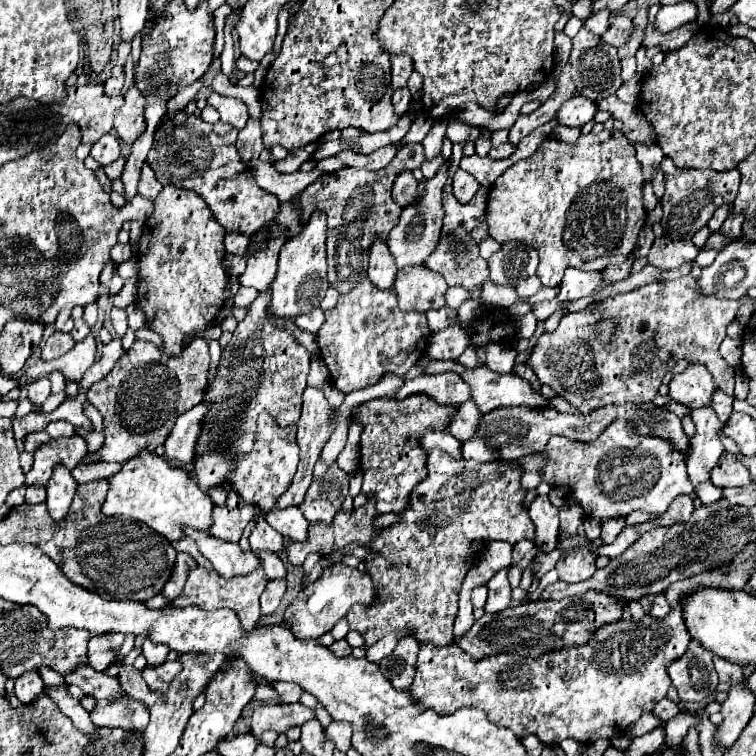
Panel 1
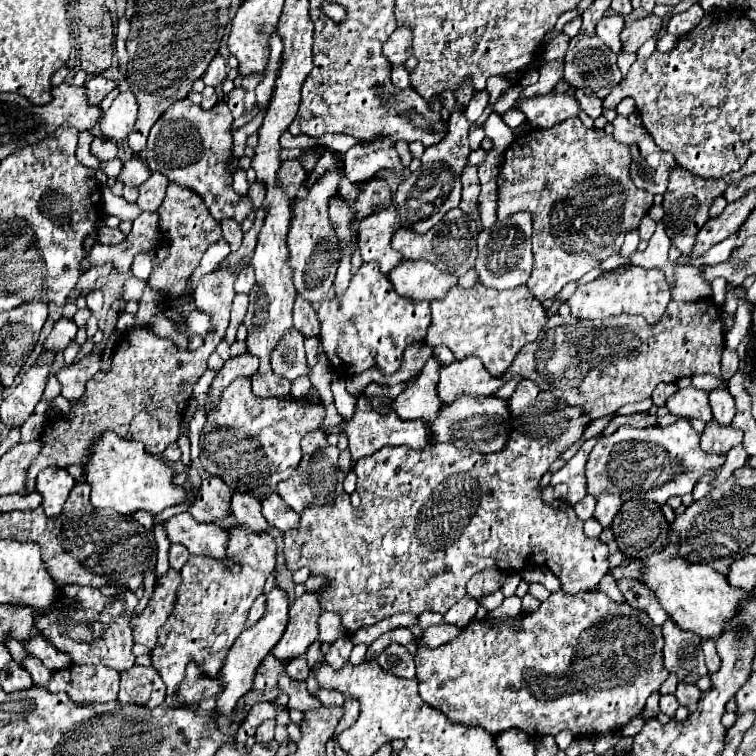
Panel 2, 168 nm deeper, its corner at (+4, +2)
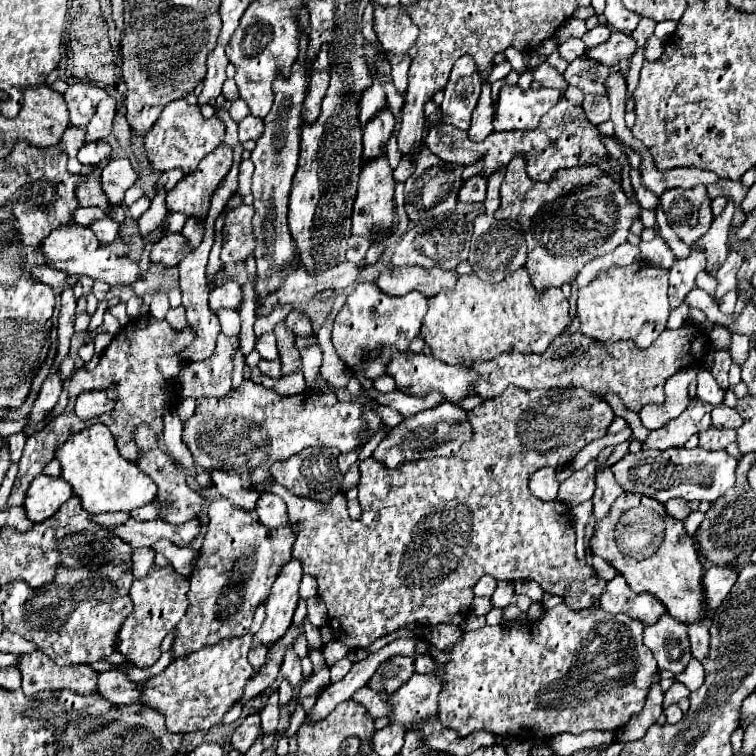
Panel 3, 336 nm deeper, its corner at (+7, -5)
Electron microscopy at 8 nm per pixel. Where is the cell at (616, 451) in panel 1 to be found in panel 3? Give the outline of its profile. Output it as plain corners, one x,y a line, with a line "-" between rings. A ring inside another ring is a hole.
669,449
669,451
639,451
629,453
621,463
617,463
619,469
617,481
621,481
621,487
625,491
641,491
661,503
681,497
687,501
717,501
729,487
735,485
735,469
739,465
739,459
731,457
727,451
707,451
707,449

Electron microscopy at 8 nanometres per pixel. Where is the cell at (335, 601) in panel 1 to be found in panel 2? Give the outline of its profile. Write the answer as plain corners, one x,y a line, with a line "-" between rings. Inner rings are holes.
306,592
304,596
296,598
292,604
290,604
290,620
288,620
288,626
286,626
286,632
284,636
280,638
280,642
272,648
272,654
278,658
278,660
288,660
288,656
296,658
300,654
304,654
308,650
308,646
318,638
318,620
322,616
322,606
320,606
320,592

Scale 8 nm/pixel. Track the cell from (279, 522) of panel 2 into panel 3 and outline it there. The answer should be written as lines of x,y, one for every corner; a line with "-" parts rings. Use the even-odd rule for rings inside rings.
265,493
265,495
259,497
257,515
259,515
261,523
265,523
267,527
279,527
281,523
287,521
285,503
273,493

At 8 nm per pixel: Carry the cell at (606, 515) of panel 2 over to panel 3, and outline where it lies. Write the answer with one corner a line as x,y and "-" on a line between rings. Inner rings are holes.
605,467
603,471
597,473
595,477
595,495
593,495
593,509
597,519
605,517
609,507
613,505
613,501
623,493
623,487
615,481
615,475
611,471
611,467

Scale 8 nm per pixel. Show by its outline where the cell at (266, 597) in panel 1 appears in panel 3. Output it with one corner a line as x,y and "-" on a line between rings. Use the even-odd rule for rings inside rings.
251,633
201,647
199,651
189,653
187,657
173,659
163,673
137,685
139,691
143,691
143,705
159,711
165,717
167,729
171,733
195,733
211,729
213,725
221,723
223,715
235,705
241,695
241,689
253,673
253,667
247,661
249,647

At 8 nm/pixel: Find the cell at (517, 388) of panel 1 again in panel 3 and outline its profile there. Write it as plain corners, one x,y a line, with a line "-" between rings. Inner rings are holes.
397,349
391,353
391,359
385,367
385,373
389,373
395,379
397,389
405,395
423,397
431,391
439,391
451,403
459,403
463,397
471,395
473,381
477,379
477,375
473,375
473,371
465,369
463,365
447,365
447,363
441,363
441,361
433,359
431,355
413,353
413,351
397,351

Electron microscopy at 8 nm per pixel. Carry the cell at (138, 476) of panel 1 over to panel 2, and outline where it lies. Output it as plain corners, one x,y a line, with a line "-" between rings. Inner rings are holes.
106,432
102,440
96,442
84,470
92,486
90,502
94,508
112,508
120,514
134,514
140,510
158,516
168,506
196,500
196,492
188,492
184,484
174,484
176,472
158,456
146,452
142,442
124,440
112,432

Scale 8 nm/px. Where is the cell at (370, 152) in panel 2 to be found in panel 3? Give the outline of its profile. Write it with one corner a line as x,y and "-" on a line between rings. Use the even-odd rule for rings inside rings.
385,105
369,123
365,125
363,131
363,159
371,159
373,155
381,155
385,149
385,143
395,127
395,117
389,105

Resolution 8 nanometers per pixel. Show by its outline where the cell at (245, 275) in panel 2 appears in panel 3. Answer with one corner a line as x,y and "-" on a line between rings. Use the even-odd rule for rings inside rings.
229,281
221,287
215,287
209,293
209,309
213,315
217,315
217,311
223,307
239,309
239,303
241,303
241,287
233,281

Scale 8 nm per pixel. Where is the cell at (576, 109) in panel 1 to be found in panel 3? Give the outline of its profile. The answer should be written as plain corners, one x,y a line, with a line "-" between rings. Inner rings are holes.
503,85
499,91
493,129
495,131
529,131
559,101
559,89
527,89

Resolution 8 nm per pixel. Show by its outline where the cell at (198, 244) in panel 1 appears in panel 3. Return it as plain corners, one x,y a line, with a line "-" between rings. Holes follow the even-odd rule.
219,145
217,151
201,159
197,171
185,175
171,191
167,191
167,209
185,211
191,217
203,217
209,211
211,195
229,171
233,151

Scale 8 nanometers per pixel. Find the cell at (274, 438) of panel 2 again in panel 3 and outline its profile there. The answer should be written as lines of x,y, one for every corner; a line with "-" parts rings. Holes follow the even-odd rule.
251,379
243,381
243,385
231,391
225,397
203,397
197,399
197,409
191,419
183,425
183,443
189,447
193,459
203,469
221,467
223,471
237,471
245,487
251,489
251,483
273,483
269,475
269,467
279,459
289,459
297,451
305,447
339,447
341,453
355,451
359,453
363,445
359,445
359,433
365,427
365,419
361,419
361,403
341,403
335,393
315,393
305,391
297,395
279,395
275,389
267,389

